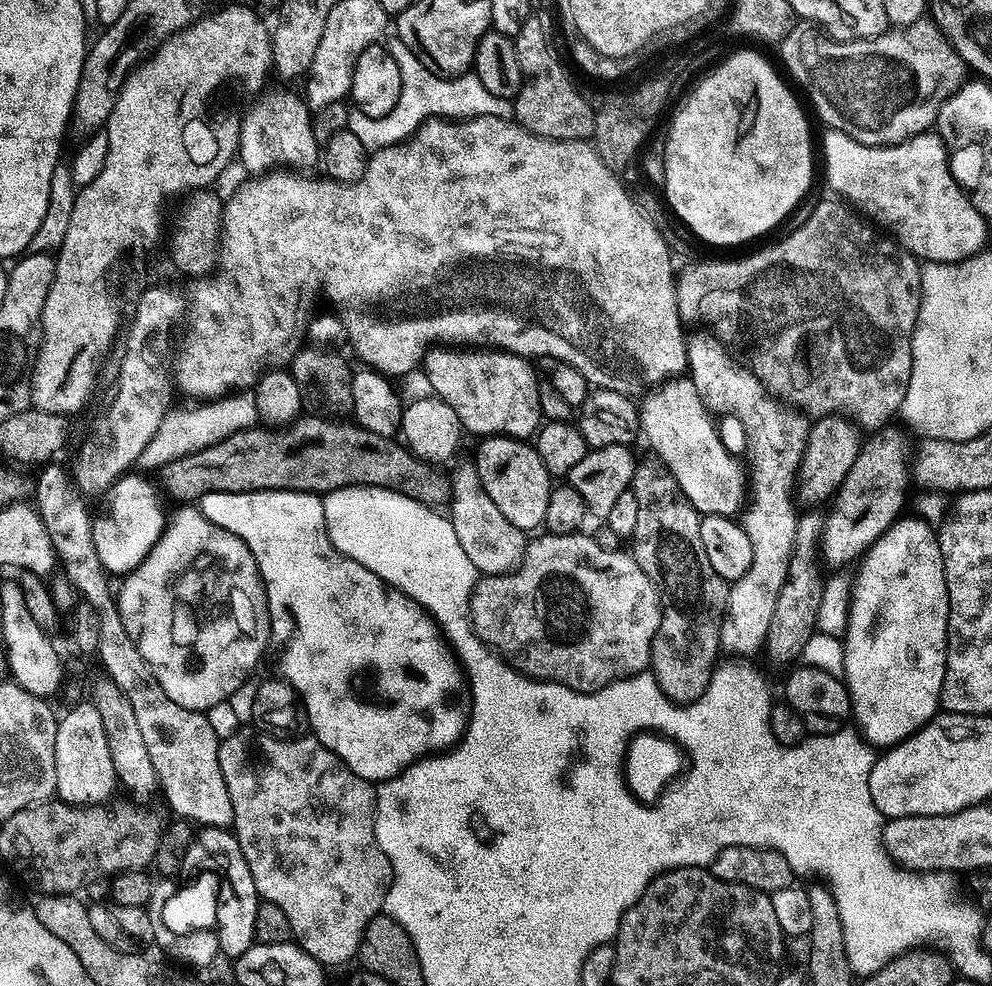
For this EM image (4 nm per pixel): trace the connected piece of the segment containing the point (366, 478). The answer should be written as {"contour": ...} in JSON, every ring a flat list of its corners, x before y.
{"contour":[[304,414,293,420,284,431,253,426,238,434,230,434,230,438,226,438,222,442,214,442,214,446,206,446,206,450,186,454,186,458,174,458,174,462,166,462,166,466,158,469,158,477,160,476,158,488,163,495,165,492,170,499,180,500,176,502,199,502,202,497,211,492,282,490,283,492,327,494,349,486,370,486,406,494,429,506,447,505,452,495,449,477,445,473,443,476,439,472,441,470,439,467,433,466,425,460,417,459,403,443,395,444,396,442,391,436,379,436,360,427,355,422,334,424,330,420,323,420,320,416]]}

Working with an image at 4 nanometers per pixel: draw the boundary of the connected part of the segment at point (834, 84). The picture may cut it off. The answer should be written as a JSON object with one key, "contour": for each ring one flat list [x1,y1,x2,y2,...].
{"contour":[[921,18,899,30,886,31,881,36,840,38,844,40,831,40,819,31,823,32,819,27,804,22,793,23,787,36,779,41,780,56,788,67,787,75,804,87,805,97,808,95,812,99,824,126,837,128,859,144,882,148,921,136,935,125,941,106,965,83,964,59,935,19]]}

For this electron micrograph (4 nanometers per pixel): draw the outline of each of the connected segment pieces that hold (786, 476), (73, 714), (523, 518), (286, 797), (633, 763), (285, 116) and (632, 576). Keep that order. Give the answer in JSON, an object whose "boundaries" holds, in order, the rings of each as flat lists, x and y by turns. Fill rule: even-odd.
{"boundaries":[[[712,336,706,338,706,340,691,339,689,341,687,371,698,390,701,402,709,413,715,414,717,417,719,417,718,415,733,416,744,427,744,436,748,439,746,480,750,485,750,496,752,492,752,501,749,504,747,501,742,512,742,523,746,535,750,538,750,546,754,546,754,562,750,562,750,570,746,570,746,574,742,574,742,578,731,581,726,615,720,627,720,647,725,653,729,652,732,655,729,657,750,658,746,656,752,656,759,648,761,651,765,647,770,630,770,618,774,618,774,606,778,602,778,594,782,594,782,586,788,577,798,519,797,505,794,503,794,489,800,470,800,458,808,441,810,424,803,415,789,410,775,399,770,398,759,378,747,367,739,368,731,360,733,357,729,355,725,345,719,339]],[[76,702,65,716,59,717,54,738,54,778,56,796,65,804,102,804,113,799,112,791,118,788,114,758,110,758,110,746,106,742,106,730,102,727,102,718,91,702]],[[485,436,476,448,474,463,478,478,482,478,482,490,490,494,494,506,509,522,514,522,525,534,531,528,540,528,546,518,546,502,554,487,542,458,538,458,531,443,515,440,513,436]],[[241,726,234,734,223,737,218,750,218,766,222,770,222,778,226,782,226,790,230,794,230,802,234,810,234,818,230,825,238,846,246,858,246,866,250,866,250,874,254,878,254,886,260,894,261,900,274,902,286,914,290,922,292,940,299,944,306,954,313,956,316,961,325,966,331,964,344,964,348,959,355,957,360,950,362,934,366,926,376,916,384,912,384,899,392,885,392,863,390,858,378,846,378,838,374,830,376,821,376,790,371,780,363,780,354,770,350,770,344,763,333,754,329,748,322,746,315,736,301,734,295,738,281,738,261,734,255,727]],[[650,729,640,731,625,746,621,755,621,769,621,783,625,785,625,791,632,793,643,807,655,810,667,799,673,799,681,790,686,790,687,781,694,770,694,761,691,749,683,741,678,741,678,738,663,730]],[[268,92,255,97,252,109,243,113,240,122,239,163,249,168,249,173,260,174,277,166,300,166,296,164,312,164,318,160,318,145,312,129,312,112,303,99,300,100,292,92]],[[551,534,543,535,544,536,538,537,537,540,529,539,527,541,524,549,524,557,520,559,519,564,517,564,511,572,500,572,497,576,481,575,479,579,477,579,474,590,472,591,472,597,468,603,468,616,472,619,472,629,476,632,476,636,480,639,480,641,482,641,483,644,487,644,489,649,495,652,500,659,506,661,506,663,512,668,515,668,517,672,521,672,523,676,528,676,531,680,547,680,549,684,561,684,562,686,566,686,575,692,597,692,606,686,610,686,614,682,625,680,631,676,637,676,639,672,645,671,645,669,649,667,652,658,652,640,656,636,656,631,660,625,660,594,657,592,654,582,638,566,636,557,624,550,619,552,615,552,614,550,602,550,602,546,598,546,598,542,594,542,591,535,588,534,573,534,571,536,554,536]]]}

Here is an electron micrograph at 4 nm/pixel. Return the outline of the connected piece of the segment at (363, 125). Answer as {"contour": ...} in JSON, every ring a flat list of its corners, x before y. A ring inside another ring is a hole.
{"contour":[[399,38,387,41,388,52,398,62,398,70,402,70,402,94,398,98,398,106,390,110,382,118,370,118,366,114,355,110,348,113,348,128,362,141,362,146,370,150,385,148,390,144,400,144,401,141,412,136,413,133,433,118,471,118,474,116,497,116,503,120,511,120,514,116,513,101,498,98,478,82,474,74,462,76,439,76,431,72,422,62,418,62,416,55]]}

